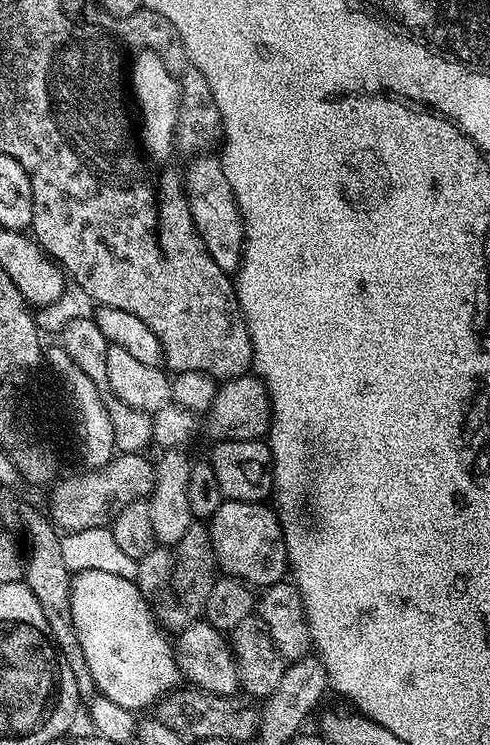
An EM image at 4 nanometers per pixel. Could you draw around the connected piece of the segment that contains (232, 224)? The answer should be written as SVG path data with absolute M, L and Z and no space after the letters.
M208 154L197 159L186 168L183 177L184 192L188 196L188 209L196 227L196 233L202 238L210 258L223 270L232 274L240 267L240 257L244 255L244 219L234 198L234 190L230 190L230 182L226 182L223 163Z

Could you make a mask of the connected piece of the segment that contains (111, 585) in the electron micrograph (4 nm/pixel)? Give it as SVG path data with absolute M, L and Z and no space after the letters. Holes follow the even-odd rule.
M86 570L77 572L72 578L72 609L74 610L74 626L78 630L78 642L82 646L82 654L86 654L86 666L90 666L91 683L97 684L99 691L118 706L131 710L139 710L152 704L171 692L178 680L178 665L170 655L170 640L167 640L153 609L148 609L149 601L140 593L139 588L124 576L106 574L102 570ZM132 656L136 659L137 668L128 663Z

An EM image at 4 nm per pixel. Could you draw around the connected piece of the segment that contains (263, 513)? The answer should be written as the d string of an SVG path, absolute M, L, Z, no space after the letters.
M225 499L224 503L220 505L220 509L210 521L210 527L212 527L212 548L216 551L214 560L221 573L235 576L237 580L243 580L252 586L279 584L285 579L290 565L288 547L284 541L284 526L277 509L275 507L267 508L268 506L264 502L242 502L229 499Z

